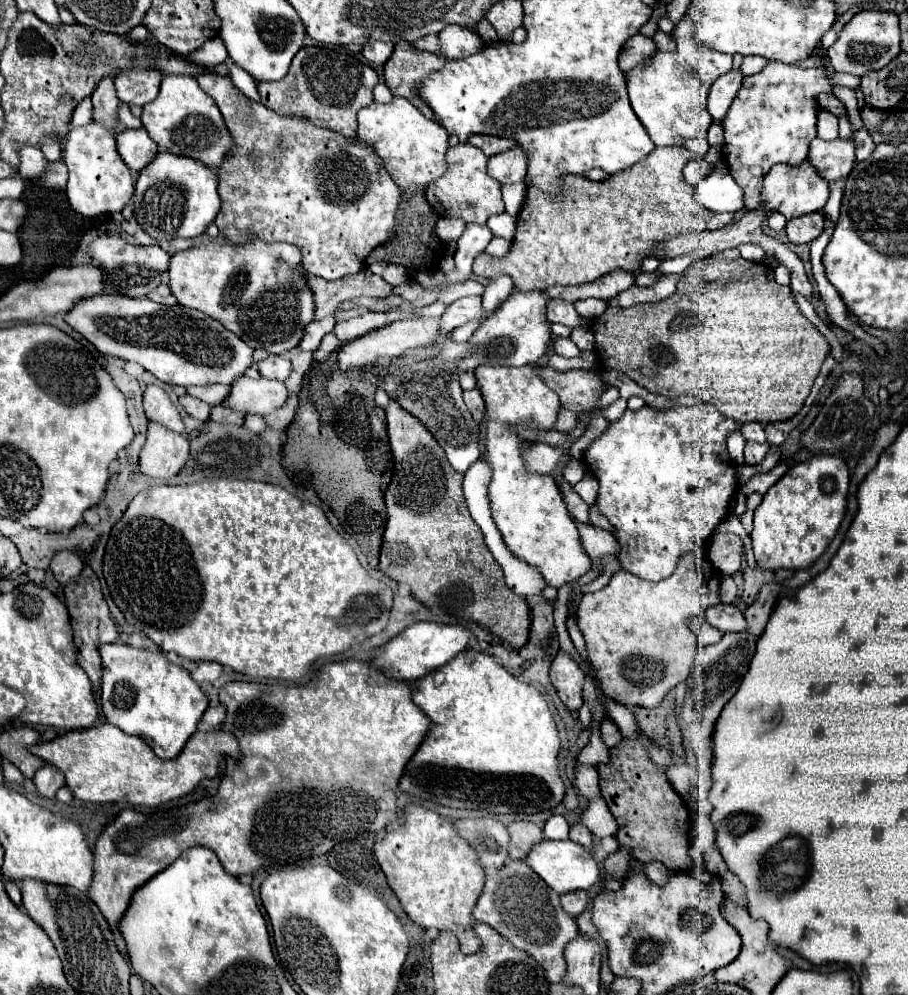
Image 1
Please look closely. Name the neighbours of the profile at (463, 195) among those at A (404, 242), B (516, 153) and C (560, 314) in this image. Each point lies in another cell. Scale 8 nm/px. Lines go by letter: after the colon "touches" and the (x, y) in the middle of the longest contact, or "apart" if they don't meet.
A: touches (430, 204)
B: touches (490, 174)
C: apart

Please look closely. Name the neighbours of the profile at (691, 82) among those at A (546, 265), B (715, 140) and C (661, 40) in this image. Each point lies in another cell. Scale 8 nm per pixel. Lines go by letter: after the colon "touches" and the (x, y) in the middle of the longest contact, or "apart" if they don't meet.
A: touches (668, 145)
B: touches (708, 130)
C: touches (668, 51)

